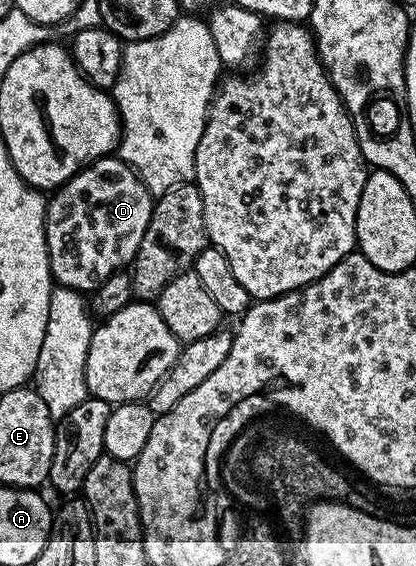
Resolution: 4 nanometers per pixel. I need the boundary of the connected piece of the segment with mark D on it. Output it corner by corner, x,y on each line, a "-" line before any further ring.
103,158
81,168
67,184
56,189
46,206
46,245
51,277
63,288
90,294
112,274
133,265
144,230
148,230
148,218
152,218
154,201
155,197
150,195
144,182
123,160

